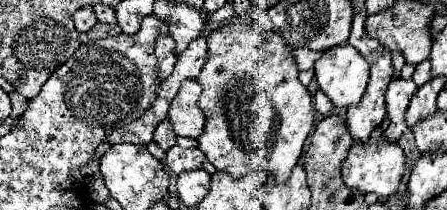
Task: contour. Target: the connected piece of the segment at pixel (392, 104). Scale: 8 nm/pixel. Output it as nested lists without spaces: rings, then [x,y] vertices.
[[[394,79],[386,91],[386,111],[388,111],[388,119],[390,125],[384,131],[384,137],[388,141],[398,141],[398,137],[404,133],[406,129],[406,121],[404,121],[404,113],[408,109],[408,103],[412,99],[412,95],[416,93],[416,83],[412,79]]]

